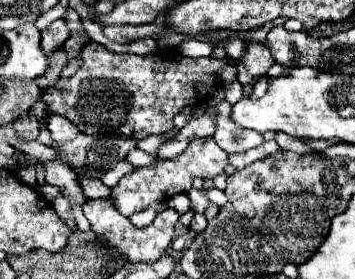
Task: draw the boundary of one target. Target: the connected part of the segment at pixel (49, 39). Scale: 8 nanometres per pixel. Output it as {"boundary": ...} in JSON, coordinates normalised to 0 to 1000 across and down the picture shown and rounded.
{"boundary":[[[158,68],[118,111],[118,168],[124,168],[130,190],[146,190],[146,183],[169,176],[192,133],[197,133],[192,75]]]}

